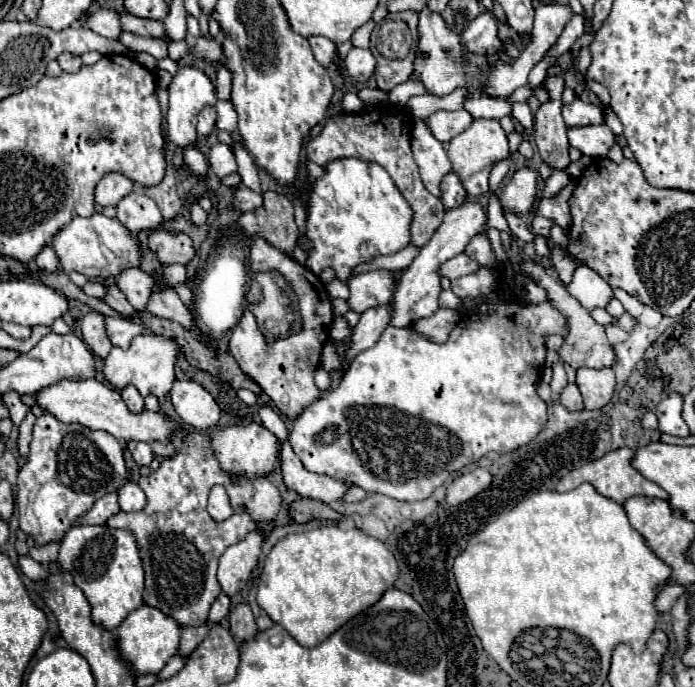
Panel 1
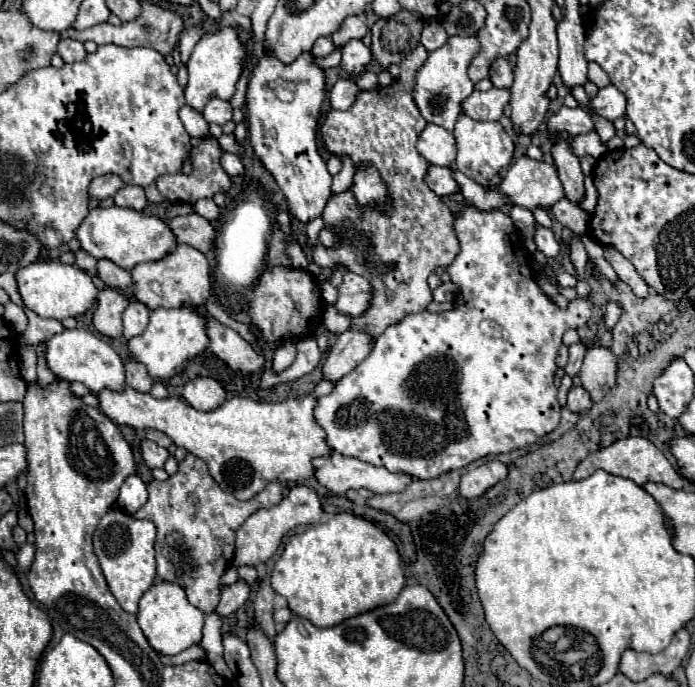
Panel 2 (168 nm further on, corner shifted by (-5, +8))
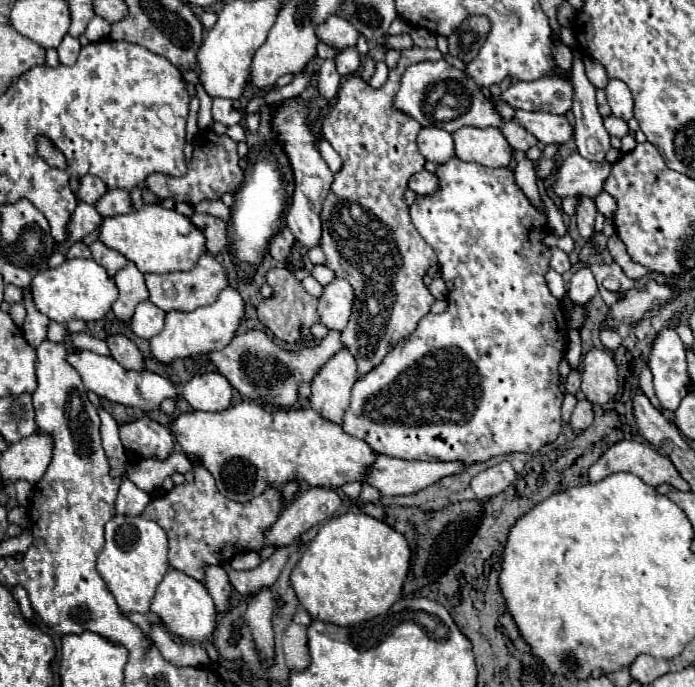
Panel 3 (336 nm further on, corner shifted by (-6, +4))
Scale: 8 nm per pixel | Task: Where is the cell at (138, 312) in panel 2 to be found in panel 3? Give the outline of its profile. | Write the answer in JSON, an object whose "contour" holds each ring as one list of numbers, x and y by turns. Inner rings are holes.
{"contour":[[143,301,137,305,135,315,131,319,131,329,137,337,151,339,165,327,165,311,157,309,151,301]]}

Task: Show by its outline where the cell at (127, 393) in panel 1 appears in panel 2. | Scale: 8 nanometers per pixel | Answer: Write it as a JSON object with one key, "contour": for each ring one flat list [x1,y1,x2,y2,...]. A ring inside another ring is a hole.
{"contour":[[130,359,126,363,126,385,130,385,132,389,140,391,140,393,148,393,150,387,152,387,152,379,146,371,146,367,134,359]]}

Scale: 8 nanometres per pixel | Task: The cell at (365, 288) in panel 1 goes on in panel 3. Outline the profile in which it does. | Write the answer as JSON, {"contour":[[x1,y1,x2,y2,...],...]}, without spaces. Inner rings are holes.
{"contour":[[333,279,325,285,317,303,319,323,323,323,329,331,343,331,351,317,353,297,353,287,345,279]]}

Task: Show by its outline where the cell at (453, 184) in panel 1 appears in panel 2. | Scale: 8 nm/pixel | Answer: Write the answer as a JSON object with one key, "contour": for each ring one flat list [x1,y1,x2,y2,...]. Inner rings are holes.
{"contour":[[432,165,428,169,426,183,440,197,450,197,450,195,454,195,454,193,460,191,460,185,454,179,454,173,452,173,450,167,436,167,436,165]]}

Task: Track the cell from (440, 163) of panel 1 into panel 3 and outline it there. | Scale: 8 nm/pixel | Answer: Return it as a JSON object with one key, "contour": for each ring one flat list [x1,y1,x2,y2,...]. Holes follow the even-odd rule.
{"contour":[[423,127,419,131,417,145,419,145,421,155,427,161,433,161,433,163,445,163,445,161,449,161,455,155,453,137,445,129]]}

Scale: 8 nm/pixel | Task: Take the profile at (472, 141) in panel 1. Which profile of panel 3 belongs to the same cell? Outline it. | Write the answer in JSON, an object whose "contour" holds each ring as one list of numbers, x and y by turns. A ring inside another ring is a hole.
{"contour":[[461,127,453,133,453,141,455,155,461,161,475,161,485,167,507,167,513,159,513,149,497,127]]}

